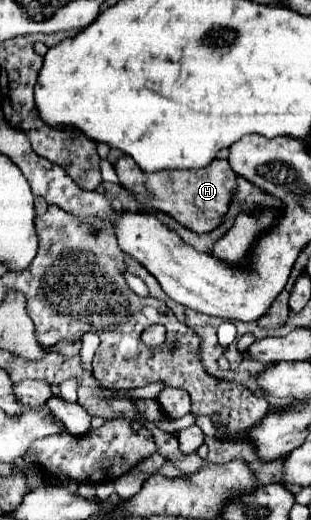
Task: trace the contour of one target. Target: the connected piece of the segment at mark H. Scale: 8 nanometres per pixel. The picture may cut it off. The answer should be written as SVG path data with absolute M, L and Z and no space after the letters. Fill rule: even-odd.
M123 156L115 164L115 172L119 176L119 184L131 192L135 200L169 214L181 226L197 234L207 234L223 222L237 192L237 176L227 160L215 160L201 170L159 170L147 174L135 164L131 156Z

